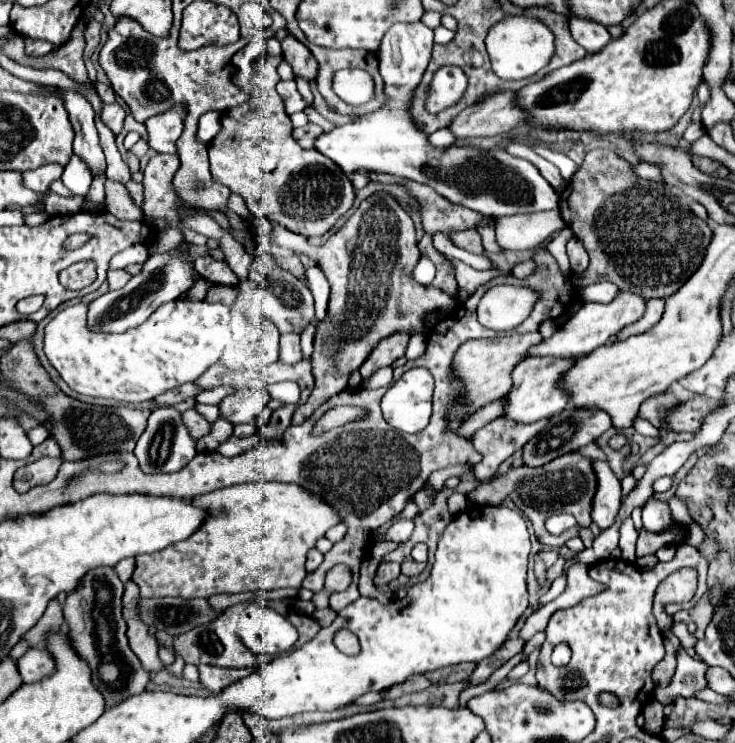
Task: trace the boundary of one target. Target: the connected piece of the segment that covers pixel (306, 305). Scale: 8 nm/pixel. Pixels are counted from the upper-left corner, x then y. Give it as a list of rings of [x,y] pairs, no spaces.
[[[269,252],[259,254],[259,256],[253,258],[249,280],[259,282],[259,286],[263,290],[267,290],[267,292],[271,292],[271,294],[275,294],[279,298],[279,302],[281,302],[281,304],[277,304],[279,306],[279,314],[277,314],[277,318],[271,318],[271,320],[279,328],[281,334],[287,334],[287,332],[301,334],[305,330],[305,326],[309,326],[313,322],[315,312],[313,312],[313,296],[311,296],[309,288],[301,280],[297,280],[293,274],[289,274],[283,268],[279,268]]]

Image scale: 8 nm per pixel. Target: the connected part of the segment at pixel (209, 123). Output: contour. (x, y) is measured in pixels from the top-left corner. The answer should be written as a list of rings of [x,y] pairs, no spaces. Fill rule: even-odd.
[[[209,110],[199,118],[199,138],[209,144],[221,130],[221,112],[219,110]]]

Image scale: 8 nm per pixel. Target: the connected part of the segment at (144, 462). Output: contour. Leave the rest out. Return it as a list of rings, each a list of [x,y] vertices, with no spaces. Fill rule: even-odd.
[[[161,406],[155,408],[149,416],[147,428],[141,434],[137,446],[135,446],[135,456],[139,460],[139,466],[145,474],[165,474],[165,472],[177,472],[185,468],[193,458],[195,458],[195,440],[189,436],[185,430],[185,424],[181,422],[181,412],[171,408],[171,406]]]

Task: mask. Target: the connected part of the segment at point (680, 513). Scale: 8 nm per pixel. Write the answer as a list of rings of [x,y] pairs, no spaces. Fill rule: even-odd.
[[[671,498],[671,500],[669,500],[669,508],[671,508],[673,518],[675,518],[675,522],[677,522],[677,524],[685,526],[685,524],[689,524],[689,522],[691,522],[691,518],[689,518],[689,514],[687,514],[687,508],[685,508],[677,498]]]

